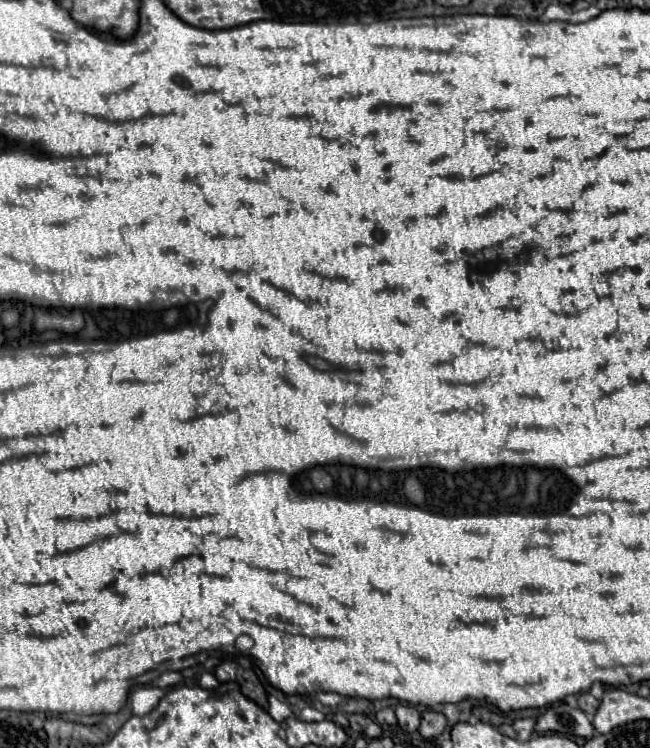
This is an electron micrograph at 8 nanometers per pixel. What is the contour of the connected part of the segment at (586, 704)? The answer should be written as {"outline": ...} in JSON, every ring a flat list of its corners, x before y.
{"outline":[[585,692,585,694,581,694,581,696,579,696,579,708,587,714,587,718,589,718,589,720,595,716,597,706,599,706,599,700,595,700,589,692]]}

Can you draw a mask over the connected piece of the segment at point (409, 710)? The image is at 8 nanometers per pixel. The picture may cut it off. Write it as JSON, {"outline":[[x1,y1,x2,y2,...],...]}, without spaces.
{"outline":[[399,704,395,708,395,714,397,714,397,720,399,720,399,726,405,730,405,732,417,732,419,730,419,712,413,708,413,706,405,706,405,704]]}

